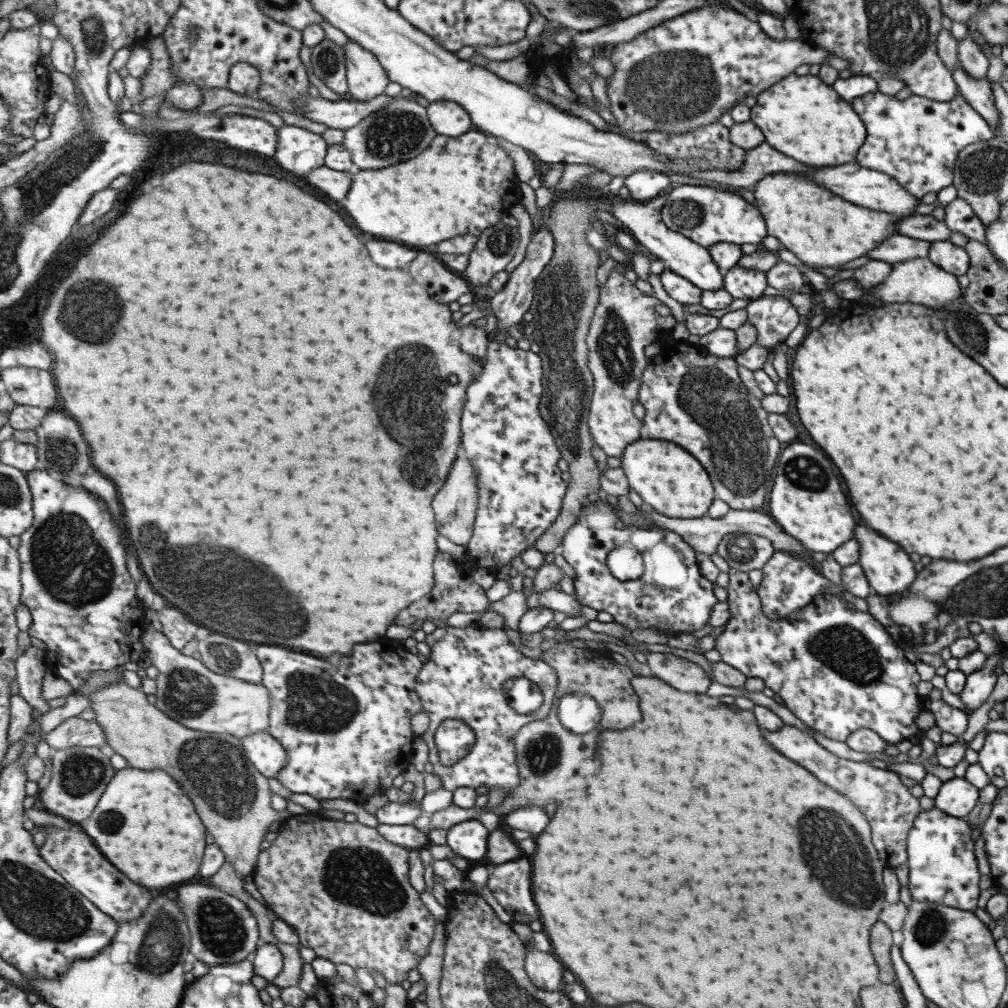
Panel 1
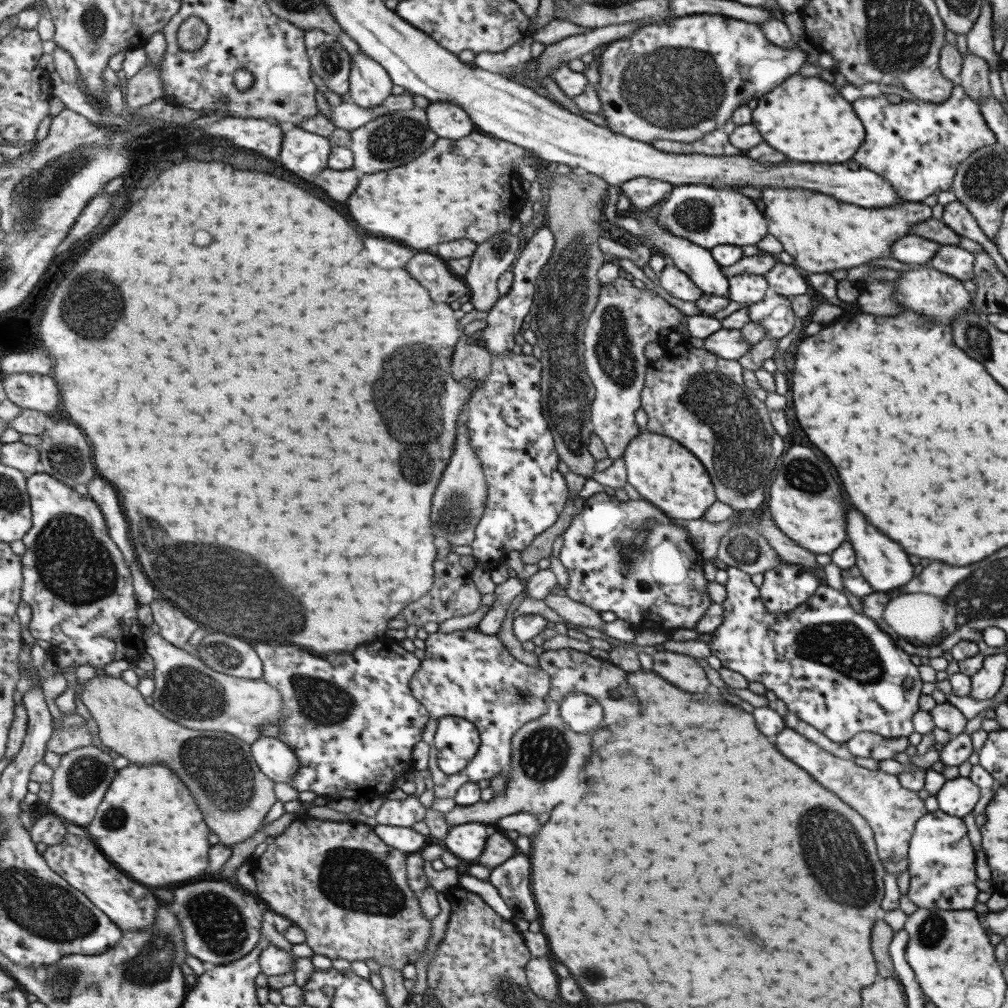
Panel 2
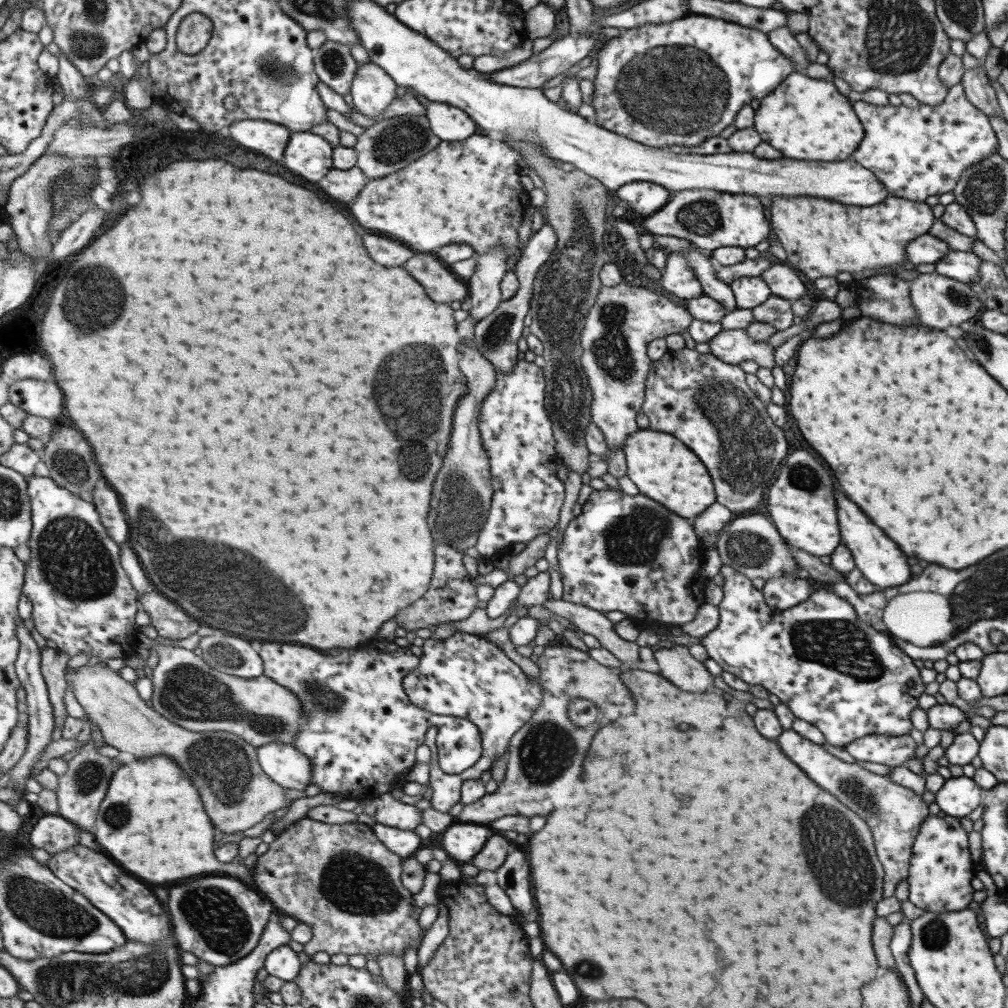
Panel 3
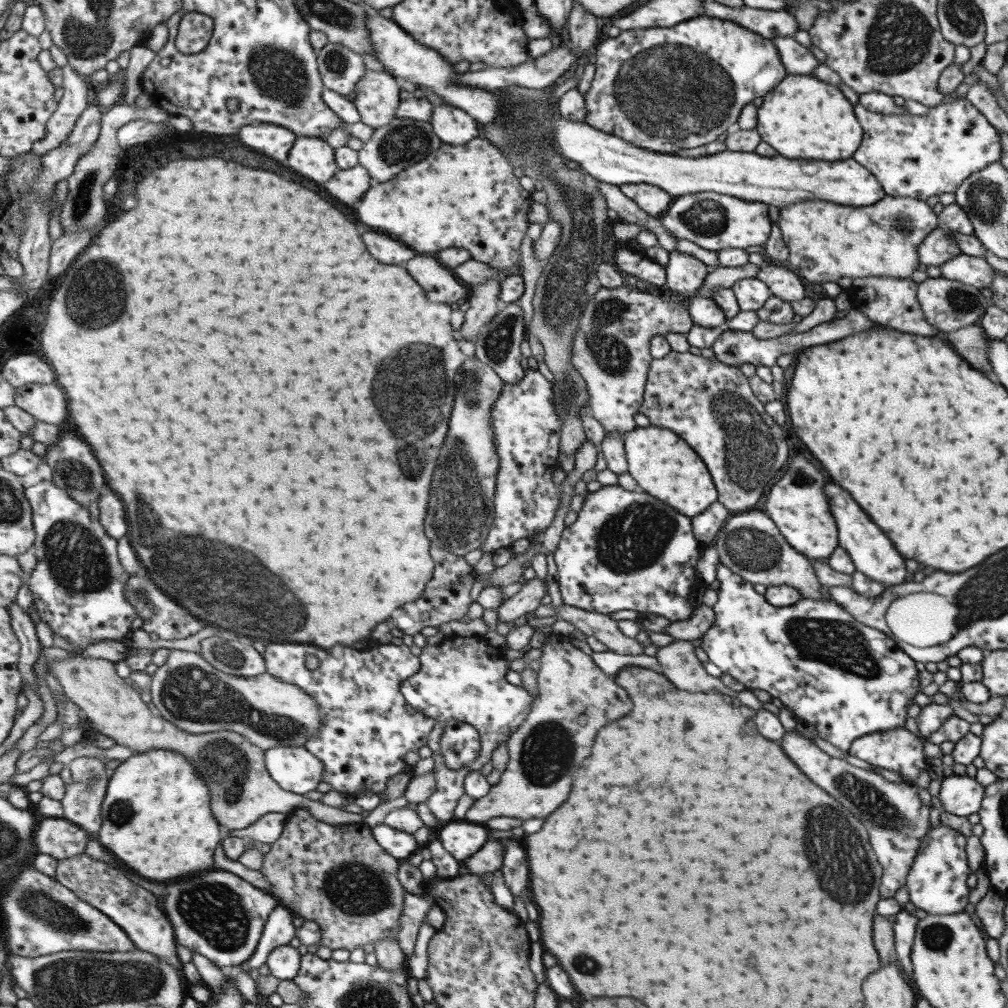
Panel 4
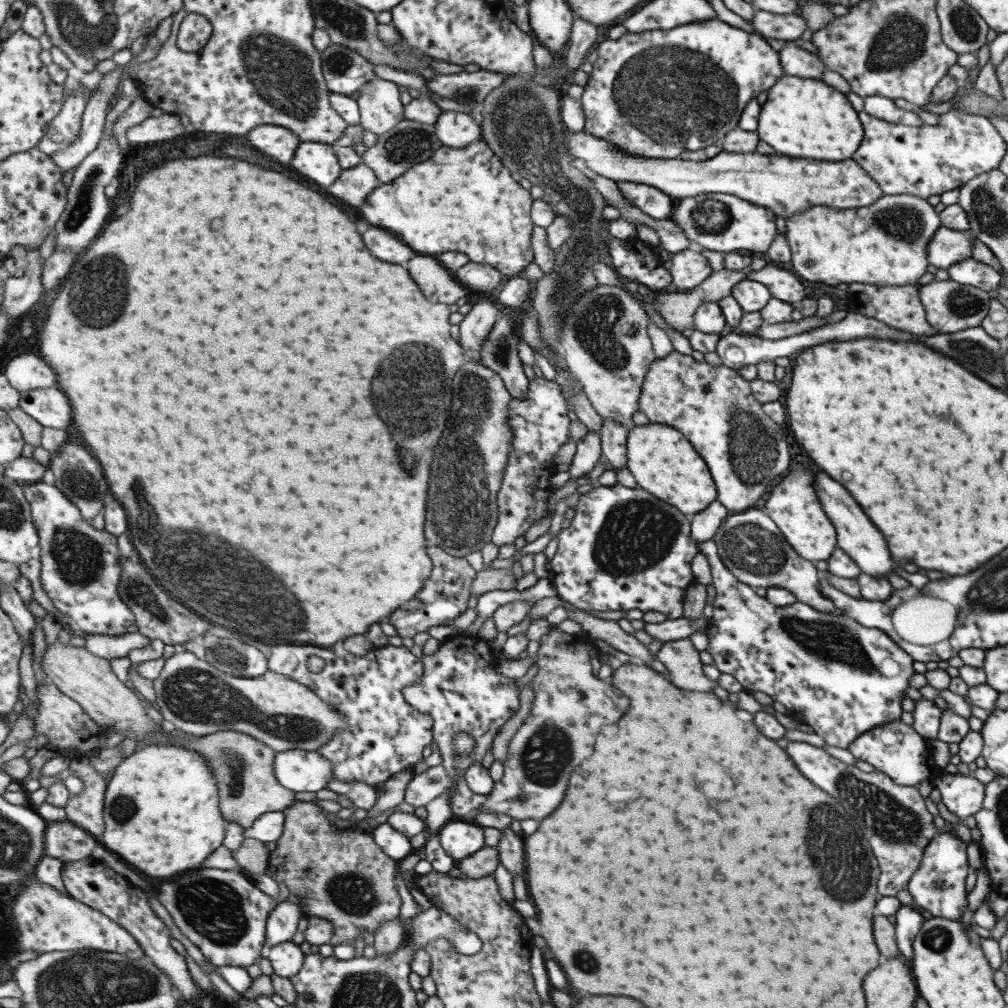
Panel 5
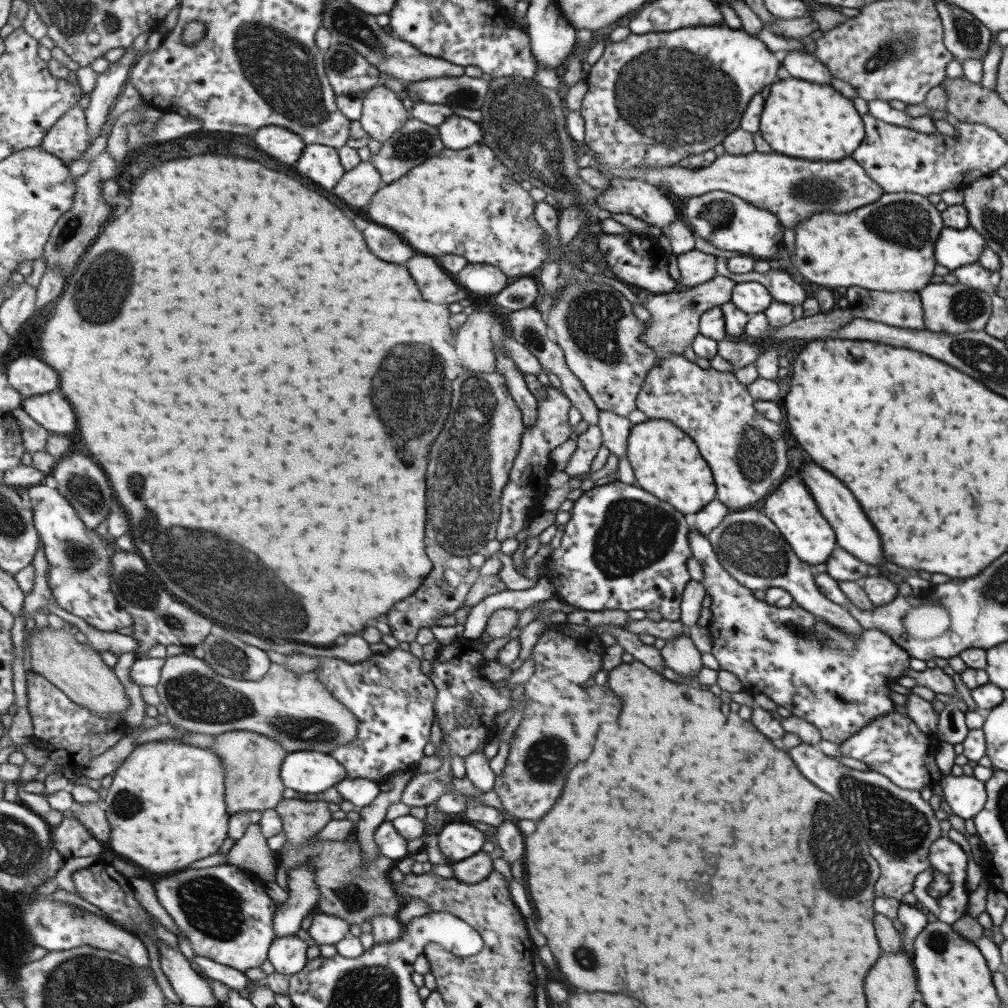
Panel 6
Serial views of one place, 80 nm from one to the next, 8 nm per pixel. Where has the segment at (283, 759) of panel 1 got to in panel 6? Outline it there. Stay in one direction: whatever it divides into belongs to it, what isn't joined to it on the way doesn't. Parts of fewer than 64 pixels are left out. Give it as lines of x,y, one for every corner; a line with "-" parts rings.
299,750
285,759
282,778
297,793
319,794
347,779
348,772
331,753

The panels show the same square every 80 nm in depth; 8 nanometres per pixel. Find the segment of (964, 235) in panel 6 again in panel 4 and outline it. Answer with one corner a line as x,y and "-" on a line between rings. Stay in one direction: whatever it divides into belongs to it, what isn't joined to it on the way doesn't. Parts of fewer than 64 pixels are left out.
935,227
917,246
918,261
926,266
941,266
962,252
948,229

